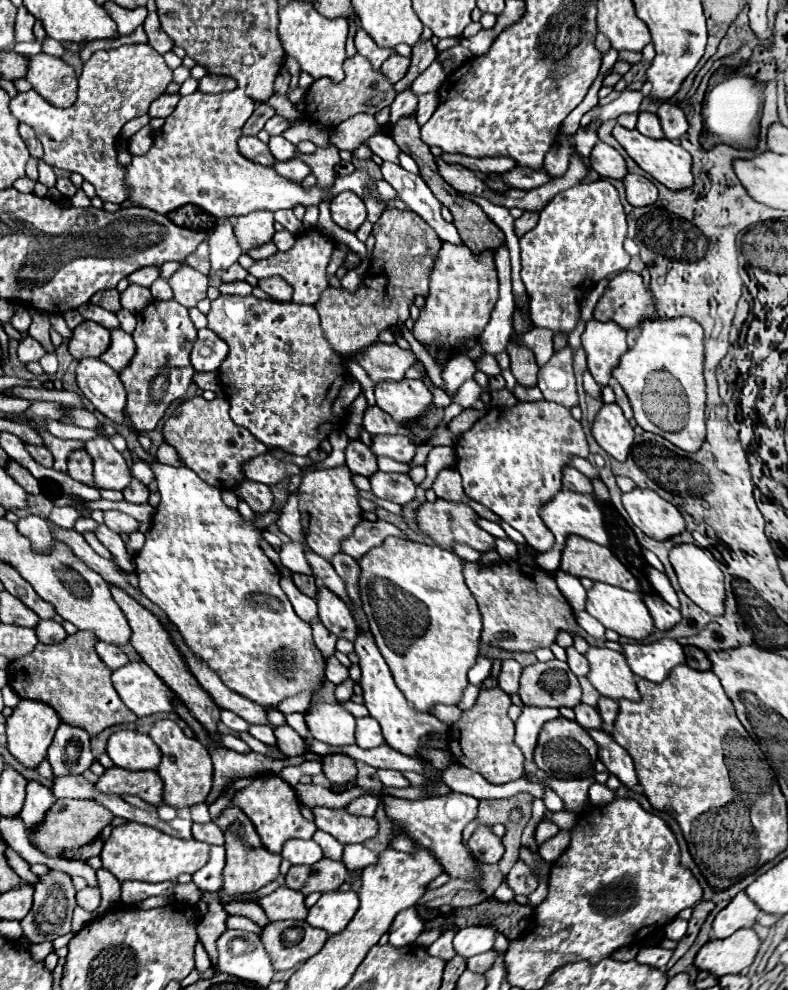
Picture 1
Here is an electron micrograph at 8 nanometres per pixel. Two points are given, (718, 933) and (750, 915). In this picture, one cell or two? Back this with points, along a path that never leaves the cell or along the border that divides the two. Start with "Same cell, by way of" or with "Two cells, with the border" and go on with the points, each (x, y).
Same cell, by way of (733, 919)

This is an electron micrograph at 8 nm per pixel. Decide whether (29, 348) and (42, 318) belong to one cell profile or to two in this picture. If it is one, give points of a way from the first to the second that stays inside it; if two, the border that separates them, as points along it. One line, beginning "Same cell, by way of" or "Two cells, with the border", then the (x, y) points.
Two cells, with the border (26, 334), (36, 339), (36, 341), (39, 341), (42, 344), (42, 347), (44, 347), (44, 349), (46, 350), (46, 354)

